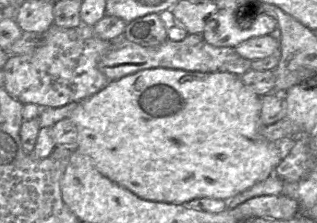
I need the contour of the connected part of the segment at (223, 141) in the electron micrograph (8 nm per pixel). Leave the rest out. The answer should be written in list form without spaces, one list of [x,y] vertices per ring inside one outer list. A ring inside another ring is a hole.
[[[168,68],[145,69],[119,80],[110,81],[101,91],[77,103],[78,106],[69,117],[78,130],[76,149],[88,156],[102,175],[144,200],[179,205],[200,198],[227,201],[271,176],[284,157],[284,148],[280,143],[268,142],[262,136],[261,131],[265,126],[260,120],[261,97],[246,86],[240,76],[230,72],[198,72]]]

